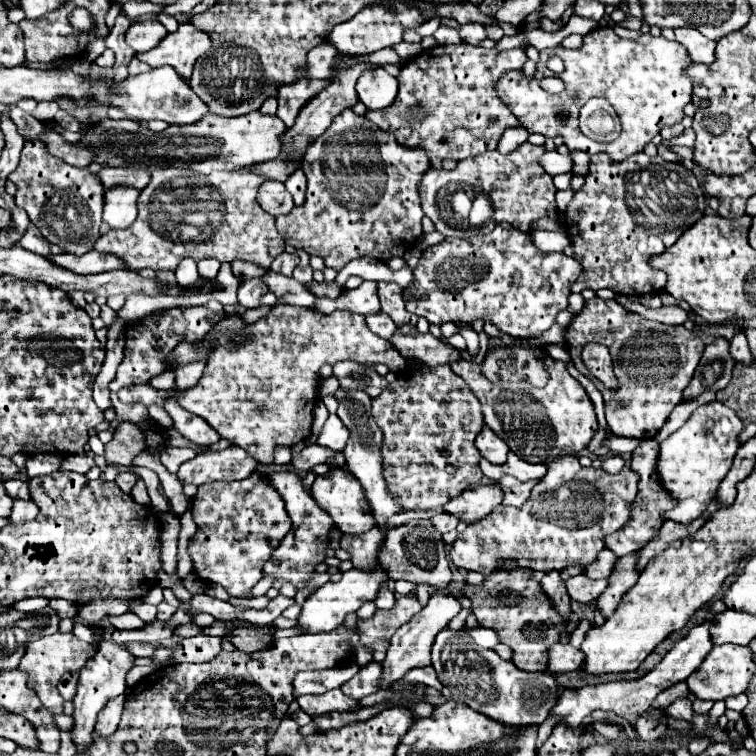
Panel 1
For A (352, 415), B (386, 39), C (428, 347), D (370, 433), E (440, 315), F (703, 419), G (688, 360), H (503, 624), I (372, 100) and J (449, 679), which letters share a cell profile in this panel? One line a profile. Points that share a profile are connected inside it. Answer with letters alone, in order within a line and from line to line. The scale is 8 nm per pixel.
A D
B
C
E
F
G
H
I
J

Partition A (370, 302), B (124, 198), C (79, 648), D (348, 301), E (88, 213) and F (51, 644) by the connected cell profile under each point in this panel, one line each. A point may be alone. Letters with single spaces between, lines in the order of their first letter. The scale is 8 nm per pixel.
A D
B
C F
E

